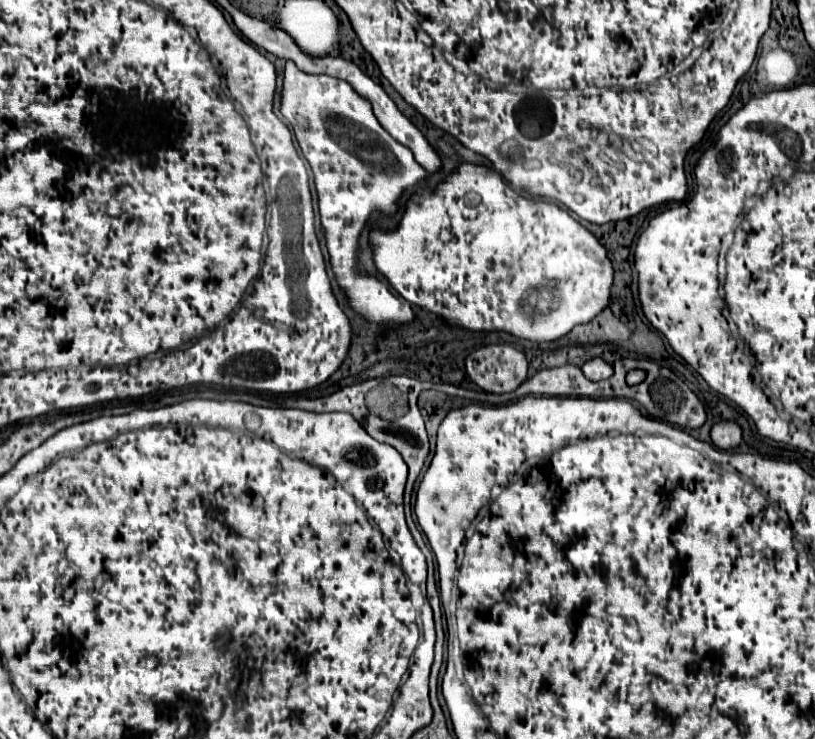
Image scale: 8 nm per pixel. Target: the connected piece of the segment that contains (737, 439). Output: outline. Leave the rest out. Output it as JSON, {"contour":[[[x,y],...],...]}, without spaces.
{"contour":[[[722,421],[722,423],[716,423],[712,427],[712,441],[718,449],[724,449],[724,451],[730,451],[730,449],[736,449],[740,443],[742,443],[742,429],[738,423],[734,421]]]}

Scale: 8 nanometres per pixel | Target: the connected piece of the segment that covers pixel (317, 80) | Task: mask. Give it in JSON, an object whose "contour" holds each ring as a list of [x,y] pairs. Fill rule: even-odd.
{"contour":[[[286,61],[280,111],[286,121],[292,123],[302,155],[314,171],[330,263],[352,309],[380,327],[412,321],[412,307],[406,301],[392,299],[392,293],[378,279],[360,277],[356,273],[356,247],[360,231],[372,211],[392,213],[402,191],[414,187],[426,177],[426,171],[414,161],[404,145],[382,129],[370,103],[352,91],[346,81],[326,75],[310,75],[300,71],[294,61]]]}

